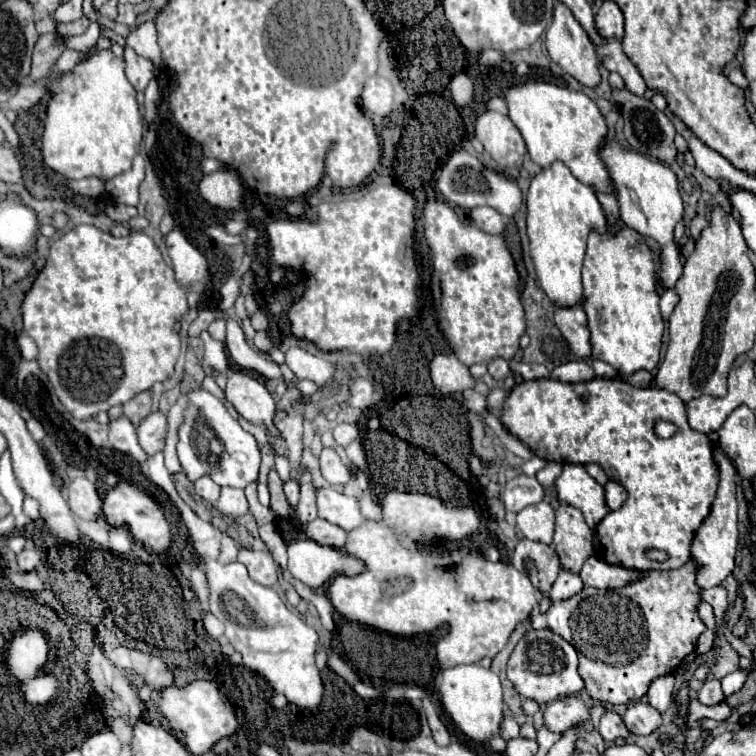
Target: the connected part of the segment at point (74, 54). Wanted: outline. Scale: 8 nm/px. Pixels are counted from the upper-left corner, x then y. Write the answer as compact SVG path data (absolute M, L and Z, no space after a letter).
M66 49L66 51L62 53L62 57L56 61L54 69L56 69L56 71L70 71L78 61L80 61L80 53L74 49Z

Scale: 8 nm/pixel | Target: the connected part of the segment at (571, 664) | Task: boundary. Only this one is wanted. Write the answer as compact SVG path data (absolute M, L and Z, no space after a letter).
M532 629L526 631L524 641L518 641L516 649L510 655L508 679L514 683L516 691L522 697L534 699L536 703L548 703L558 697L576 695L584 689L584 681L578 675L576 667L578 667L578 653L566 639L548 629L538 631Z

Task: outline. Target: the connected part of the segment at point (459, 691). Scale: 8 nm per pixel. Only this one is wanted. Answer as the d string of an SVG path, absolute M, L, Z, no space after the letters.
M456 665L444 671L440 681L442 705L458 729L476 743L486 743L502 733L502 685L498 675L480 665Z

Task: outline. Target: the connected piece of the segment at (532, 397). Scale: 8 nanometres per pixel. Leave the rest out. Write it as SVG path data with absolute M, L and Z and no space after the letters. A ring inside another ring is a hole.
M600 377L586 383L562 383L558 379L536 379L516 383L502 405L500 423L524 445L528 445L534 455L556 461L556 463L598 463L604 467L612 481L618 481L628 491L628 501L618 509L610 511L596 527L594 549L596 557L610 565L620 565L628 569L672 569L682 567L690 557L690 541L702 519L710 513L710 505L718 489L718 467L710 441L704 433L692 431L686 421L686 405L670 391L658 387L636 389L626 381L600 381ZM588 393L590 399L582 401L580 395ZM666 419L678 427L678 433L670 439L658 439L654 435L654 421ZM646 547L664 549L668 561L656 563L644 555Z

